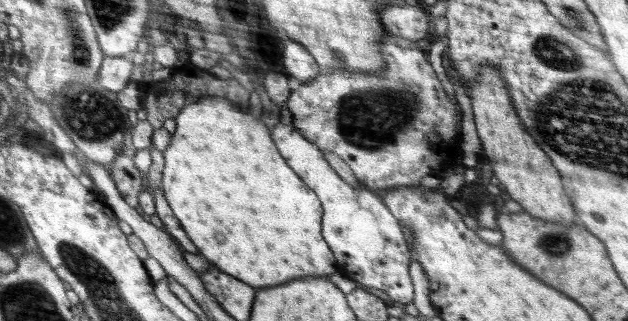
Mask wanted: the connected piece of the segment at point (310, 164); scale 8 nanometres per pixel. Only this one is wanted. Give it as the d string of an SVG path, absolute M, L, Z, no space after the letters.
M279 121L273 129L273 141L278 141L277 149L282 149L282 157L294 165L297 175L322 201L325 207L322 233L326 233L326 241L330 241L330 249L337 257L338 271L358 285L381 289L393 301L404 304L413 301L413 282L409 273L410 247L397 217L376 196L376 192L363 186L354 189L329 165L324 151L306 139L296 126L284 125Z

